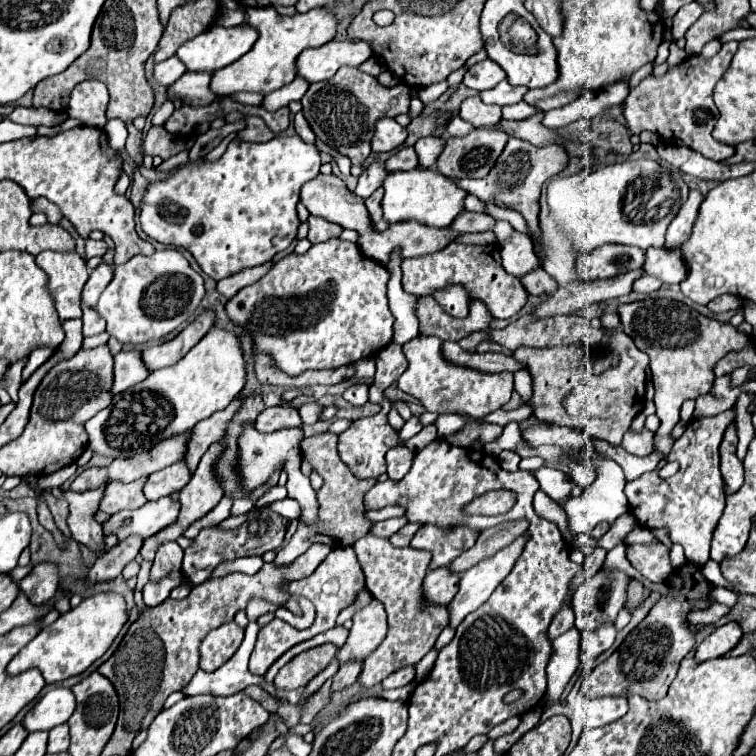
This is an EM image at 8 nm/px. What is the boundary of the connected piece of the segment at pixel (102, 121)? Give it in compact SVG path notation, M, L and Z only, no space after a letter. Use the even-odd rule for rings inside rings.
M82 81L70 93L68 115L80 119L90 127L102 129L106 125L106 105L108 105L108 91L106 85L100 81Z

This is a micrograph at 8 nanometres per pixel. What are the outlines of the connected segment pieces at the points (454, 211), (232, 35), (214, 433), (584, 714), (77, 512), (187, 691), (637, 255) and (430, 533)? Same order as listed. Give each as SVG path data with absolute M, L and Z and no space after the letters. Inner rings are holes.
M412 169L412 171L388 173L382 181L382 187L386 191L382 199L382 209L384 209L384 219L388 223L416 219L430 227L448 227L464 211L464 199L468 195L468 191L460 189L456 181L432 169Z
M242 23L232 29L210 27L210 31L204 31L194 39L186 41L176 51L176 55L188 71L214 73L248 53L256 39L258 31L248 23Z
M234 399L226 409L216 411L214 415L210 415L210 419L202 419L202 423L198 423L198 427L194 427L194 435L188 441L188 451L184 457L190 471L194 471L198 467L204 451L212 443L216 443L224 437L230 419L240 411L240 407L242 407L242 401Z
M578 695L574 703L568 703L566 707L556 705L556 709L570 719L572 733L578 735L584 729L602 727L602 725L614 723L616 719L624 717L628 711L628 701L626 697L588 699L584 695Z
M108 481L102 483L98 489L92 491L84 491L84 493L74 493L74 491L66 491L62 493L60 487L54 487L51 493L55 497L64 497L70 503L70 513L68 513L68 527L70 527L70 535L74 541L78 543L90 543L90 549L96 555L102 555L102 525L94 519L94 515L98 513L98 505L104 497L104 489L106 489Z
M248 621L246 625L246 637L240 645L240 649L234 653L230 661L226 661L220 669L214 673L204 673L196 671L196 675L180 689L184 695L198 695L198 693L212 693L212 695L232 695L238 691L244 691L250 685L258 685L264 691L268 691L272 697L276 693L276 687L264 677L256 677L248 671L248 659L256 643L256 633L258 633L258 623Z
M604 245L596 247L592 253L582 255L578 259L578 277L584 281L596 281L614 277L626 271L634 271L642 267L646 259L646 251L630 245Z
M422 525L412 539L414 549L424 549L432 553L430 569L438 569L450 565L462 551L470 549L478 539L478 531L468 527L436 527L436 525Z

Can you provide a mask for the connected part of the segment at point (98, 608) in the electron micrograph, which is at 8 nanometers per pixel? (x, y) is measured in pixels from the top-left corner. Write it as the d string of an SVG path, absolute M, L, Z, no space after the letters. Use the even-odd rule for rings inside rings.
M98 593L86 597L78 607L44 627L26 647L22 647L22 651L8 663L8 675L18 675L30 667L40 669L46 683L60 683L68 677L80 675L108 651L126 621L128 609L120 593Z

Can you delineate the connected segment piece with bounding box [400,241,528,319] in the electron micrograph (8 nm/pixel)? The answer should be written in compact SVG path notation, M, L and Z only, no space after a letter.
M454 241L438 253L404 259L400 267L402 267L402 289L406 293L414 297L426 297L426 295L432 295L434 291L444 289L446 285L462 285L468 297L482 301L494 319L510 319L524 307L528 297L520 279L502 271L496 243L494 245L464 245Z

